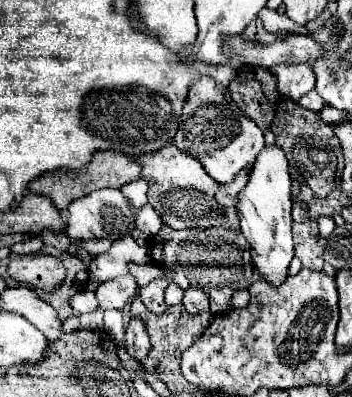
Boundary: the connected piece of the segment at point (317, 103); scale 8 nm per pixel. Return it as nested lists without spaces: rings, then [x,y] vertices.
[[[312,90],[312,92],[310,92],[310,94],[306,94],[304,98],[300,98],[300,100],[298,100],[298,104],[300,104],[302,108],[314,110],[314,112],[318,112],[318,110],[322,110],[322,108],[324,108],[324,100],[318,96],[318,92],[316,92],[316,90]]]

